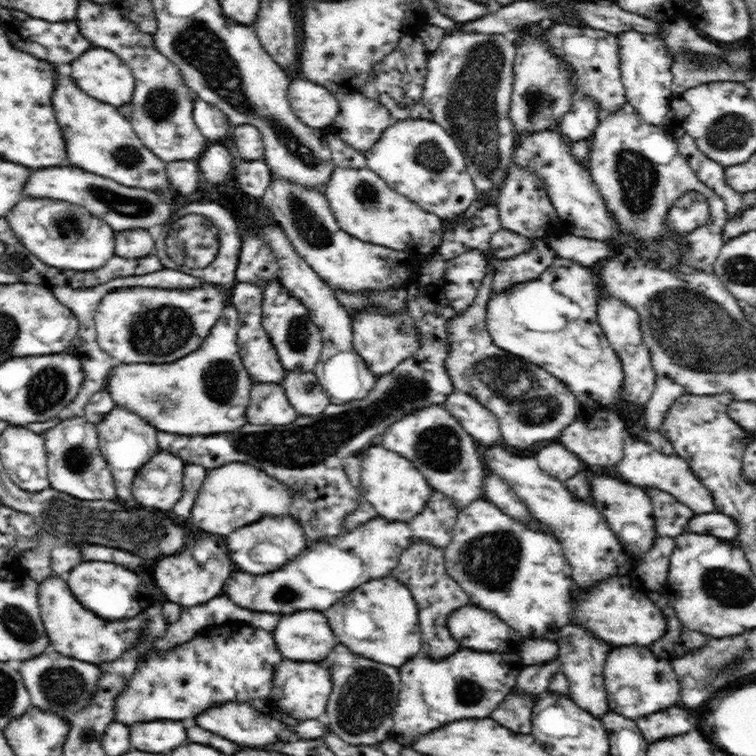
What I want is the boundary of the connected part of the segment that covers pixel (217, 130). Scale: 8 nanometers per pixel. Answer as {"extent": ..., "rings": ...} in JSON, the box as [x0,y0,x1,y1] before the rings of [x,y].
{"extent":[192,98,230,140],"rings":[[[198,98],[195,99],[192,108],[192,117],[201,133],[209,140],[224,138],[230,130],[228,117],[218,107]]]}

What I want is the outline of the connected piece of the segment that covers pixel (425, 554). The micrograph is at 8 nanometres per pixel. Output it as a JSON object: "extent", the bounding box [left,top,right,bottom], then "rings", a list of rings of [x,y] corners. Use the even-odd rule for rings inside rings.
{"extent":[391,540,471,658],"rings":[[[414,540],[400,556],[398,566],[391,572],[391,576],[398,578],[404,582],[404,585],[411,590],[412,596],[416,601],[418,607],[420,628],[422,631],[421,638],[421,653],[425,656],[432,656],[432,658],[448,658],[446,654],[454,654],[459,651],[461,647],[458,641],[448,628],[448,616],[450,612],[468,606],[471,604],[471,598],[464,588],[460,586],[456,578],[452,578],[444,566],[444,550],[430,546],[425,542]]]}

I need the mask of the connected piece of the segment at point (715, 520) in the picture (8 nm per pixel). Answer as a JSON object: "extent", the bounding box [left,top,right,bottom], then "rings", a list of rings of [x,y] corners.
{"extent":[684,510,739,543],"rings":[[[718,510],[715,513],[698,514],[692,516],[684,532],[686,531],[716,535],[718,538],[733,543],[739,534],[736,521],[734,521],[730,515],[722,514]]]}

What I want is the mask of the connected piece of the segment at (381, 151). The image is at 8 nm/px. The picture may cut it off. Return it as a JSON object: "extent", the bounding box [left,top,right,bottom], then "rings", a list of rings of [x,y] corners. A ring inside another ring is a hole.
{"extent":[366,117,477,220],"rings":[[[412,117],[394,122],[392,126],[388,126],[387,130],[384,130],[380,140],[367,150],[366,160],[366,166],[384,179],[388,186],[410,198],[423,210],[438,215],[442,220],[453,219],[466,213],[466,210],[472,206],[472,202],[476,200],[477,191],[469,176],[463,151],[456,145],[452,135],[448,134],[448,131],[437,122]]]}

